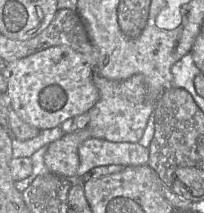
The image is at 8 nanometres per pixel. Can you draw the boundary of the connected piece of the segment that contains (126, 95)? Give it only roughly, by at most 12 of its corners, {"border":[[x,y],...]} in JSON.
{"border":[[93,71],[90,136],[138,143],[154,100],[144,77]]}

